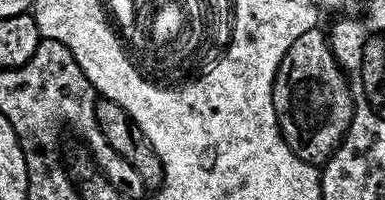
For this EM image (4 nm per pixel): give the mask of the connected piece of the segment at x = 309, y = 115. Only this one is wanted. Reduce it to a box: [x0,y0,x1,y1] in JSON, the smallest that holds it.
[273,26,353,164]

